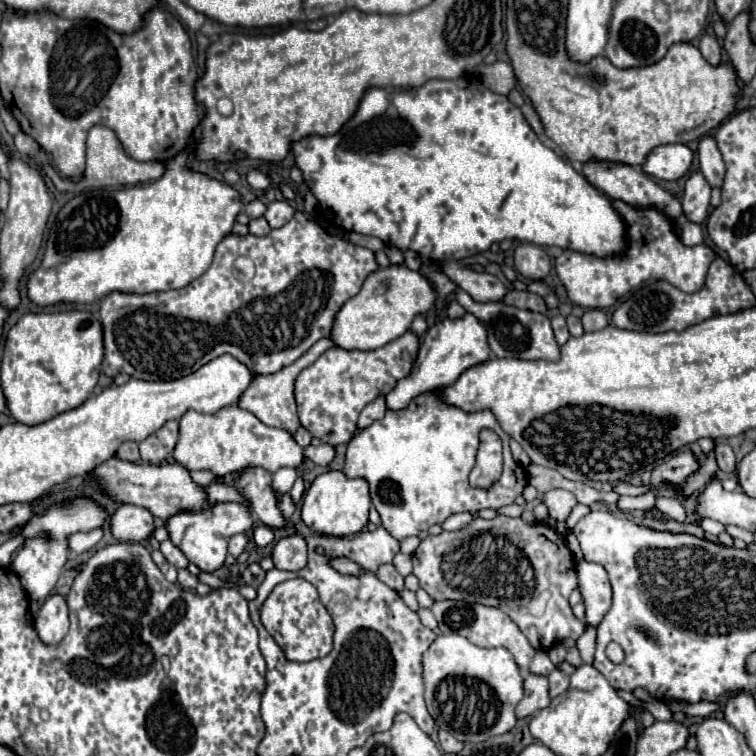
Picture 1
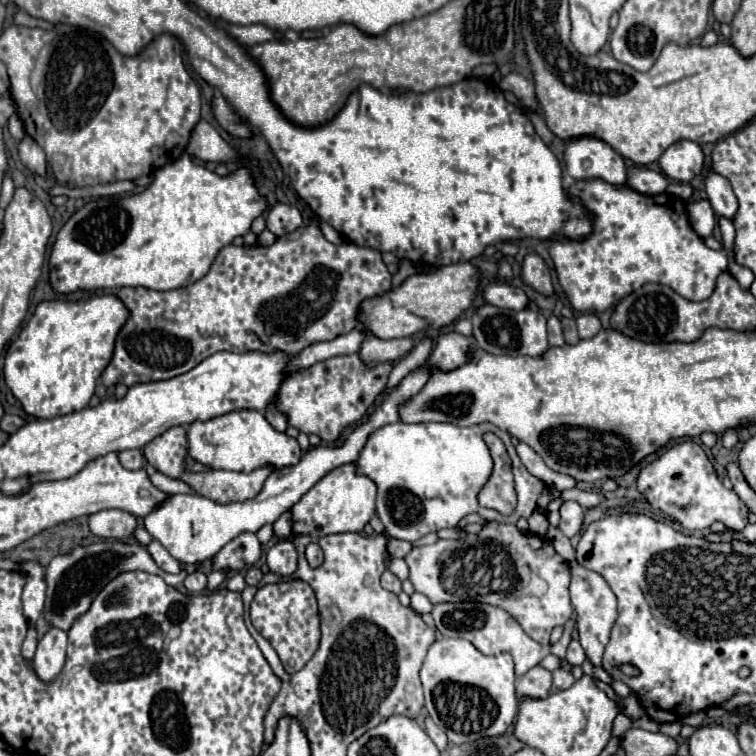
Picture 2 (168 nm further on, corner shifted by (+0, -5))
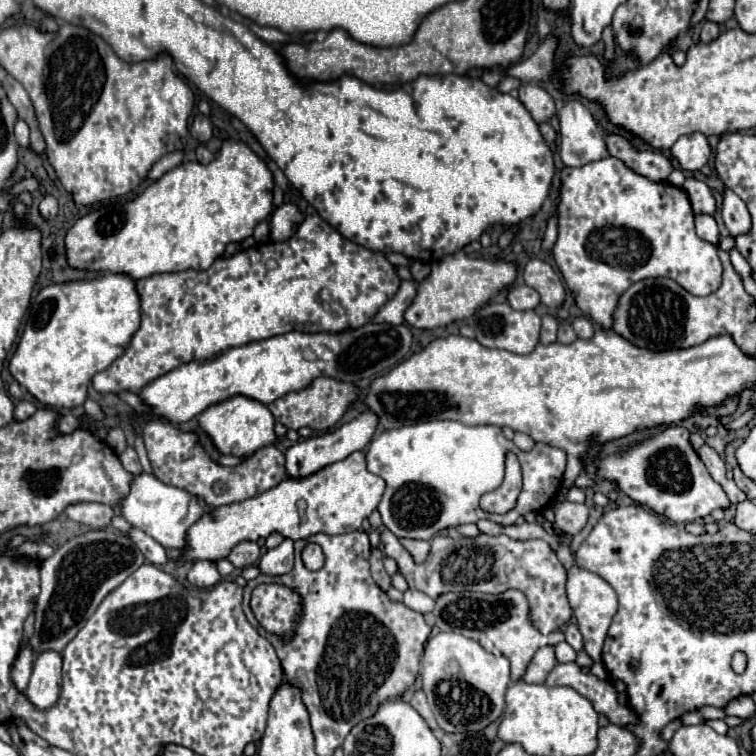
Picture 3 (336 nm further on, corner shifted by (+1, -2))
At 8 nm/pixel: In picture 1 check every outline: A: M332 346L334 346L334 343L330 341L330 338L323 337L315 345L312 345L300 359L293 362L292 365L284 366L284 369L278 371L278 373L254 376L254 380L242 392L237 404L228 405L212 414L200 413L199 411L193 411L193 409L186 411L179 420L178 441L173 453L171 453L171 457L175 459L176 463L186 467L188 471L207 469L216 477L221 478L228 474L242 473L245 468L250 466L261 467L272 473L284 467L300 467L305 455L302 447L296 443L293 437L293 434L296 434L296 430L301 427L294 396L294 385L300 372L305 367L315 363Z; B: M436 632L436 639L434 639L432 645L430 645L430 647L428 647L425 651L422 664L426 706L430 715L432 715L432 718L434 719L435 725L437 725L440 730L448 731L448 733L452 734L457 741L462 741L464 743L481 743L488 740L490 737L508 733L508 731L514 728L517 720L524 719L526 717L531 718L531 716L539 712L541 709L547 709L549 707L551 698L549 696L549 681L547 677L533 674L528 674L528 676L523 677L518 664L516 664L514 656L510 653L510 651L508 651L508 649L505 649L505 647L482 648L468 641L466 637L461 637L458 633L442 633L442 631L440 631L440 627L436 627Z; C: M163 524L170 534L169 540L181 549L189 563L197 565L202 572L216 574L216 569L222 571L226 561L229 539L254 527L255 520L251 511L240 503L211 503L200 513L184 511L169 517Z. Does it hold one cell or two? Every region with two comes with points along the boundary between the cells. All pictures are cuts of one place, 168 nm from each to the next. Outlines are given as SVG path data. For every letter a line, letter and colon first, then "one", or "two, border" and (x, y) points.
A: two, border (236, 405), (249, 410), (267, 426), (283, 428), (292, 434)
B: two, border (524, 677), (522, 683), (523, 696), (517, 702), (514, 709), (517, 719)
C: one

